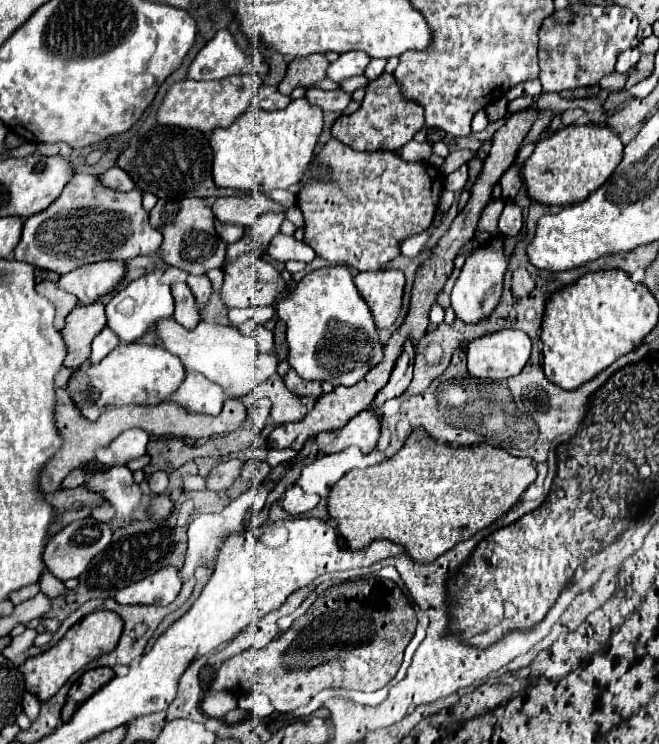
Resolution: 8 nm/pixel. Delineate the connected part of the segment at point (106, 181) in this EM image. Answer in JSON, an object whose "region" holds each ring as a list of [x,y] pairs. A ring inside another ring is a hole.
{"region":[[[111,167],[105,173],[101,173],[99,181],[103,181],[103,185],[107,185],[109,189],[115,189],[115,191],[131,191],[131,189],[135,189],[135,183],[131,181],[131,177],[119,167]]]}

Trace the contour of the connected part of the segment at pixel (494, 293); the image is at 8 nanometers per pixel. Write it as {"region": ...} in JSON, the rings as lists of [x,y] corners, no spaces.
{"region":[[[503,237],[491,239],[487,245],[477,247],[467,259],[451,291],[451,307],[455,315],[465,323],[479,323],[485,319],[499,303],[503,291],[503,275],[507,271],[507,257],[503,253]]]}

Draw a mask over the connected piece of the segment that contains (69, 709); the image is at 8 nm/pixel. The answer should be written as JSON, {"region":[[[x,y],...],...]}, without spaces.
{"region":[[[97,667],[97,669],[89,669],[85,671],[75,683],[73,687],[69,689],[69,695],[67,695],[67,701],[63,705],[63,721],[69,721],[71,715],[77,711],[77,707],[87,701],[95,691],[99,691],[103,685],[107,685],[111,679],[113,679],[113,669],[109,667]]]}

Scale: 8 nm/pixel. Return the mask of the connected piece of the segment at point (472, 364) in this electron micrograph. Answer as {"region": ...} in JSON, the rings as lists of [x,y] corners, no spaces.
{"region":[[[499,329],[467,345],[467,369],[473,377],[507,379],[521,373],[531,355],[531,339],[517,329]]]}

